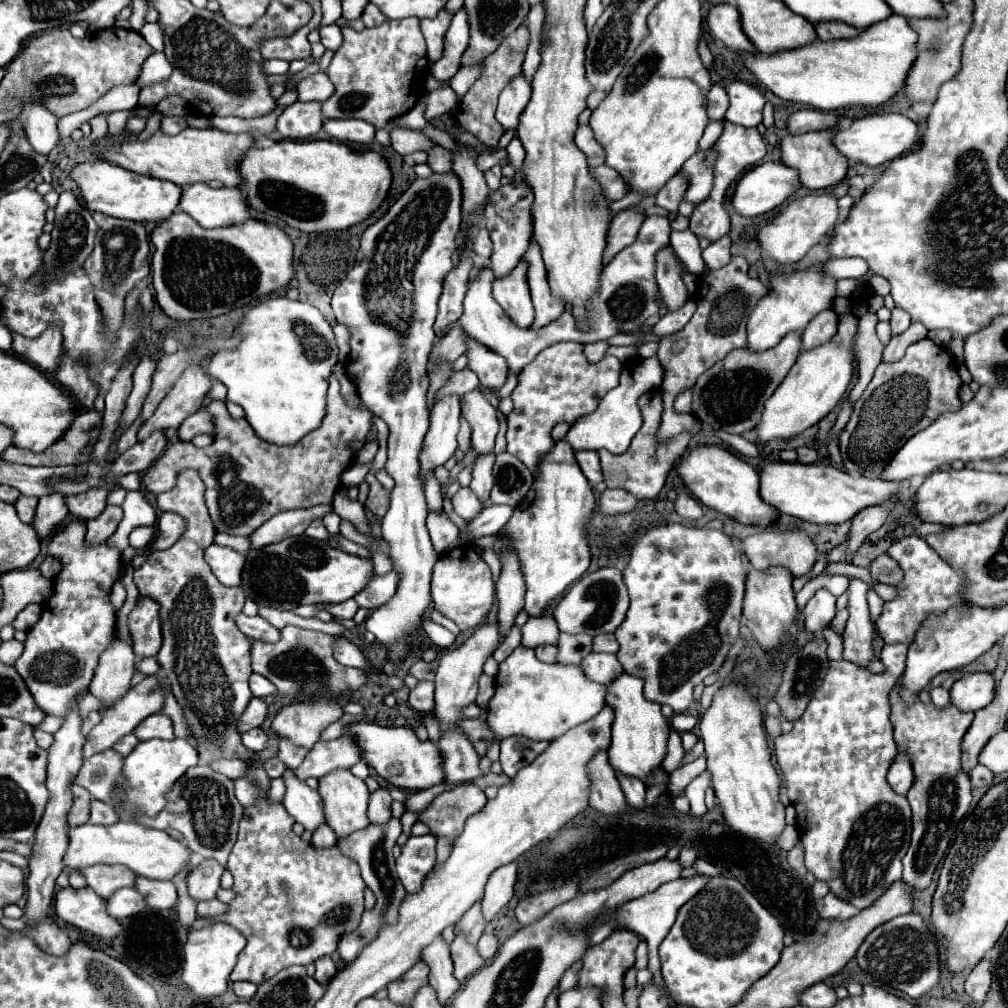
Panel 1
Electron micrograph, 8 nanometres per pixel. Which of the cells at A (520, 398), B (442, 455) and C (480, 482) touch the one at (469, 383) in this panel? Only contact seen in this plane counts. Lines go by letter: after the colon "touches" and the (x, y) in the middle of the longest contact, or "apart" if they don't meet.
A: apart
B: touches (446, 396)
C: apart

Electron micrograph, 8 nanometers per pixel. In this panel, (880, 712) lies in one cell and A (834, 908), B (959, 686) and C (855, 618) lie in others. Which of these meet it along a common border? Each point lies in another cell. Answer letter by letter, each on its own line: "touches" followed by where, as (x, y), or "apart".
A: touches (844, 900)
B: apart
C: touches (855, 663)

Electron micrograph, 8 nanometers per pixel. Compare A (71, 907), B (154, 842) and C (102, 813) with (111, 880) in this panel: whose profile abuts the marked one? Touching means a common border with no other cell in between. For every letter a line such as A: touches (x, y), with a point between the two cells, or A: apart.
A: touches (96, 892)
B: touches (112, 864)
C: apart

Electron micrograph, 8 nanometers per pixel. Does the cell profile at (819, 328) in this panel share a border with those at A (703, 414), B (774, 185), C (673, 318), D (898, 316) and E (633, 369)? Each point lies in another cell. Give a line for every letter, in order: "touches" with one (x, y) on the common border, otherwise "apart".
A: touches (800, 341)
B: apart
C: apart
D: apart
E: apart

